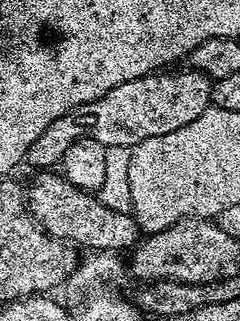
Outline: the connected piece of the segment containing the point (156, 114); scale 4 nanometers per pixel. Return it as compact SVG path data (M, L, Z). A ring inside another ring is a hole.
M184 69L179 74L158 72L139 76L139 80L127 80L111 88L107 96L79 104L76 110L59 116L35 139L35 144L31 144L28 165L37 166L33 168L60 167L63 152L81 138L90 138L106 147L132 148L143 140L151 140L151 136L167 136L167 132L175 132L175 128L199 120L211 105L213 82L203 72Z

